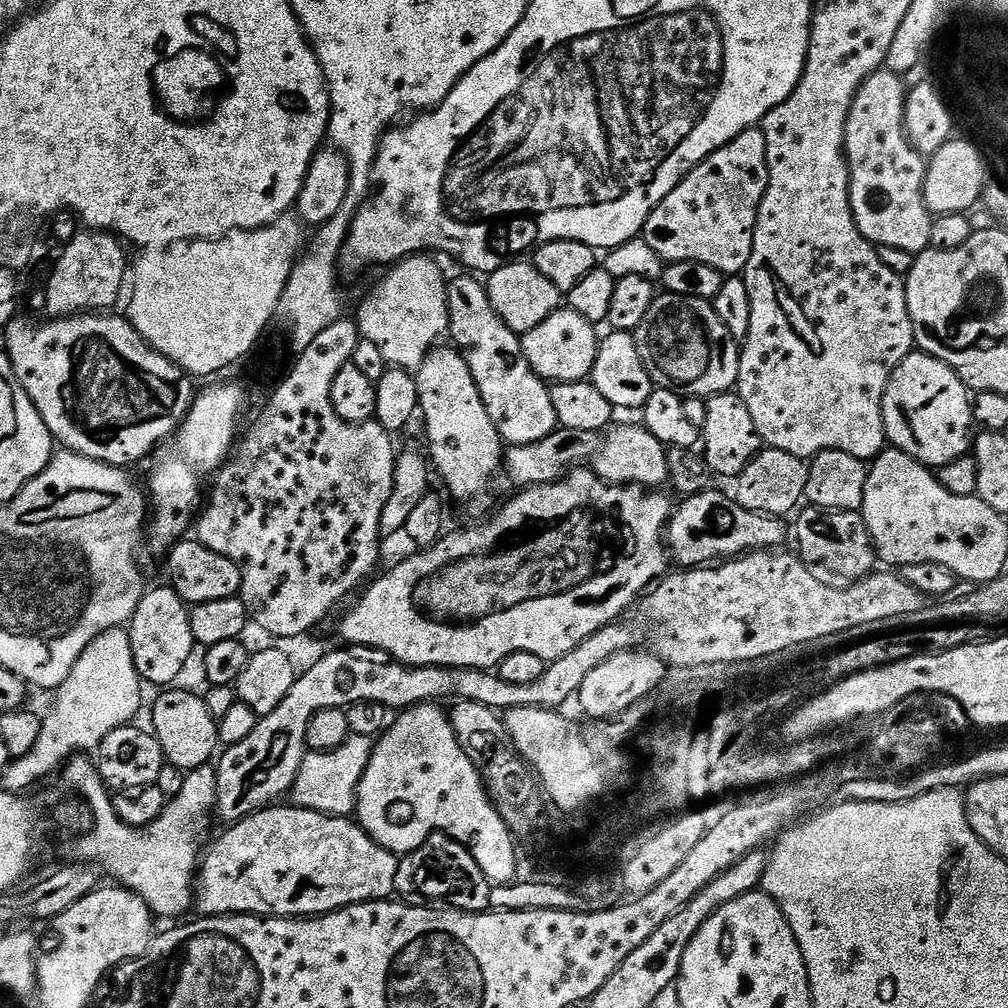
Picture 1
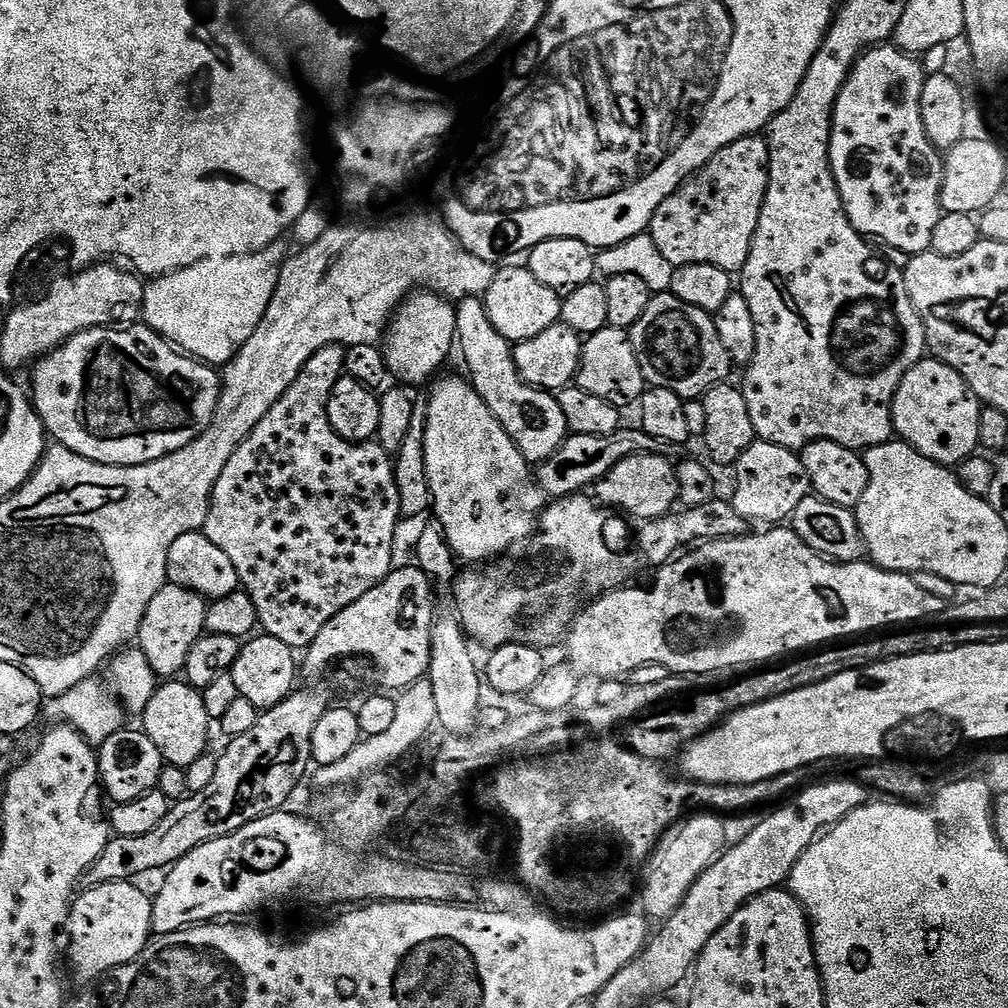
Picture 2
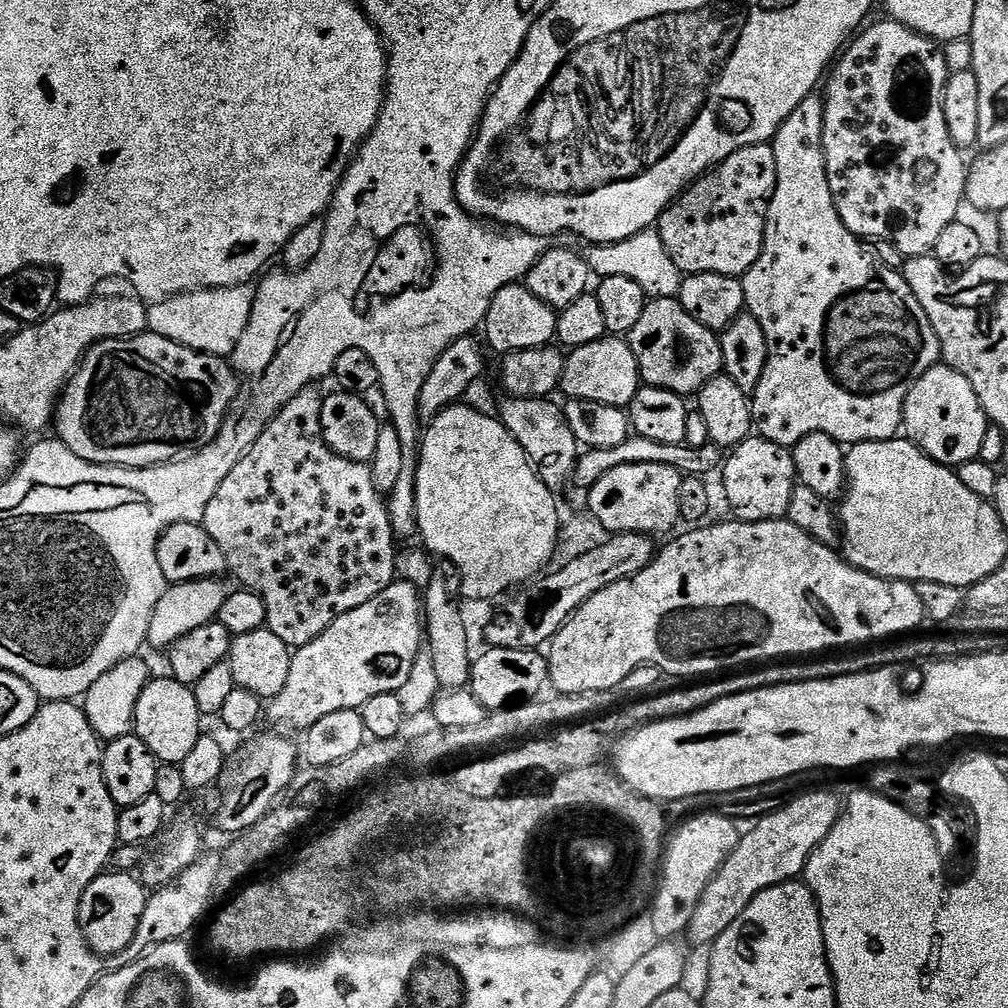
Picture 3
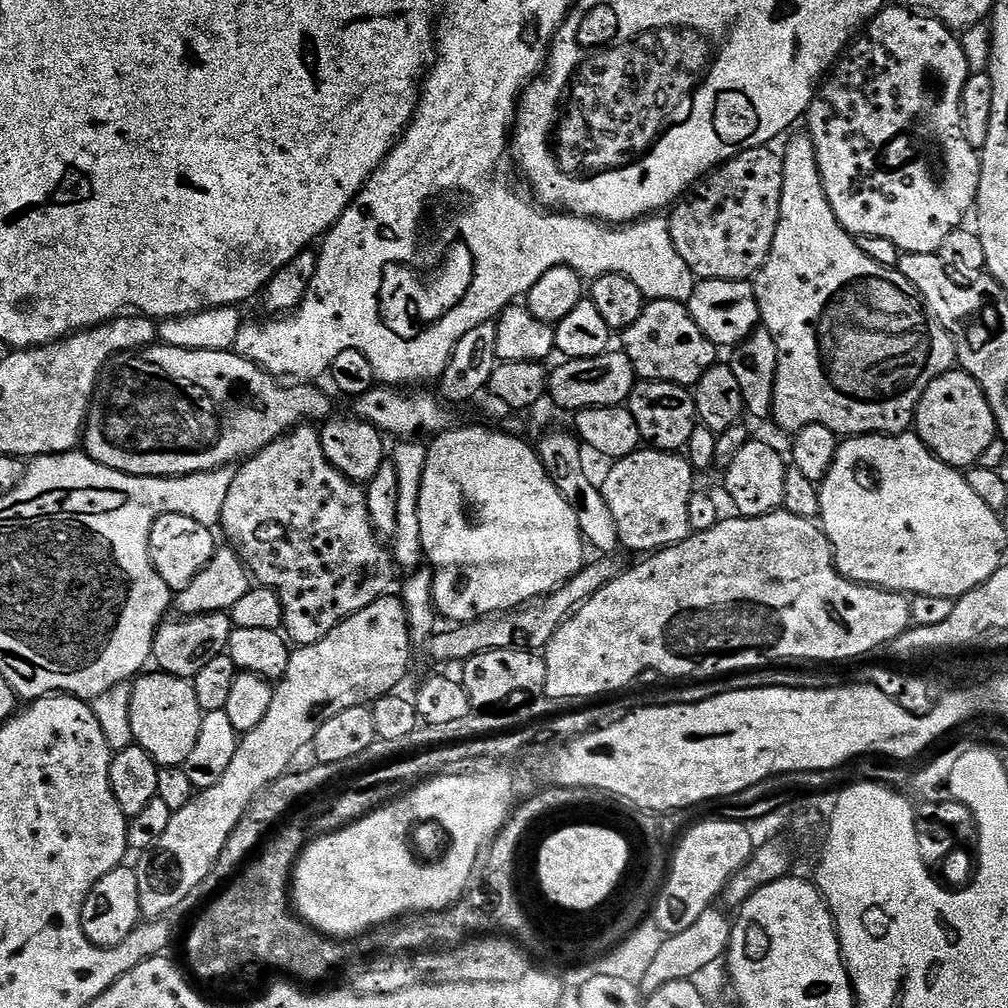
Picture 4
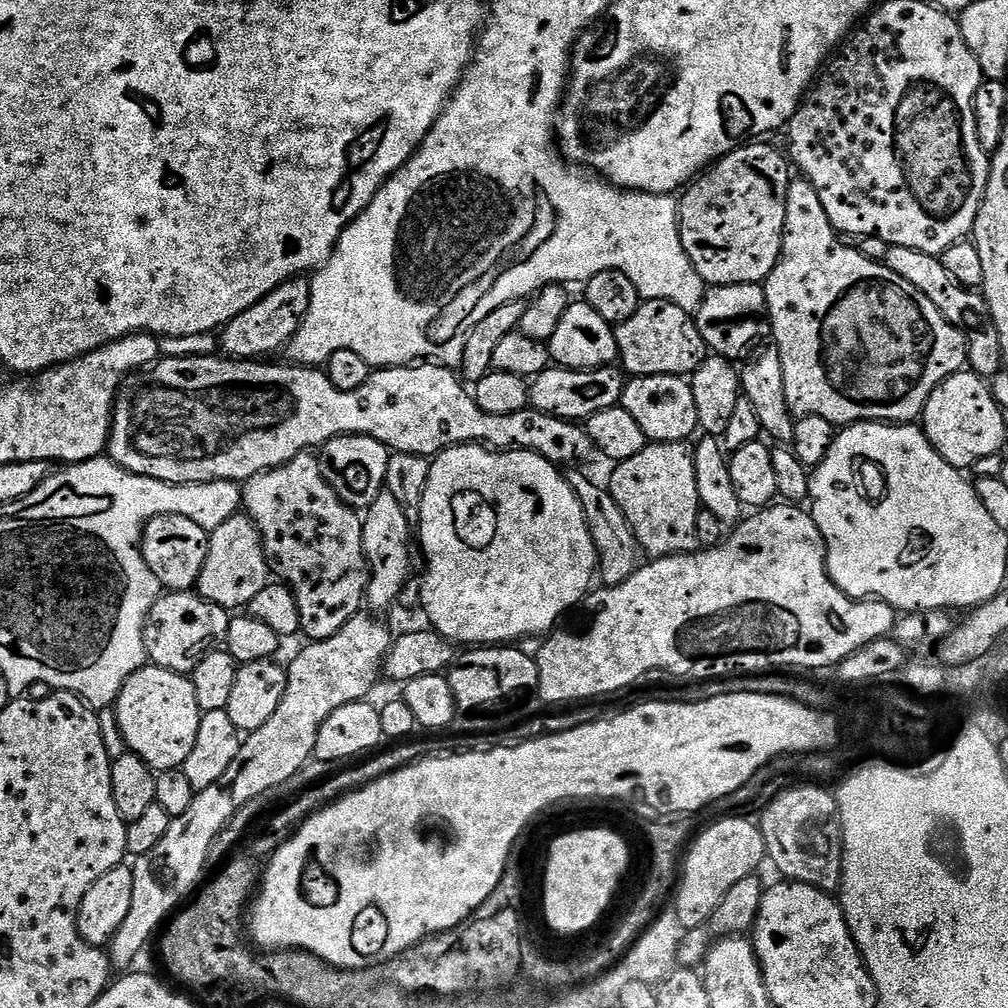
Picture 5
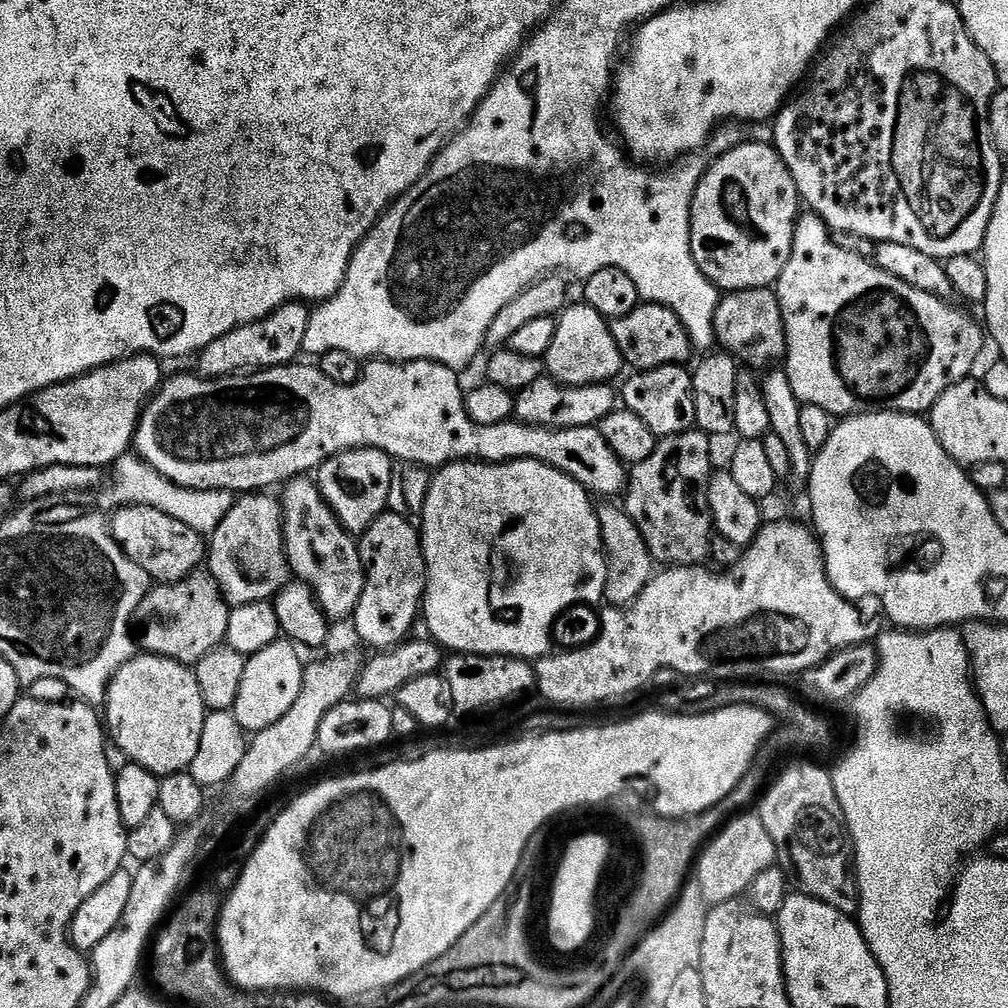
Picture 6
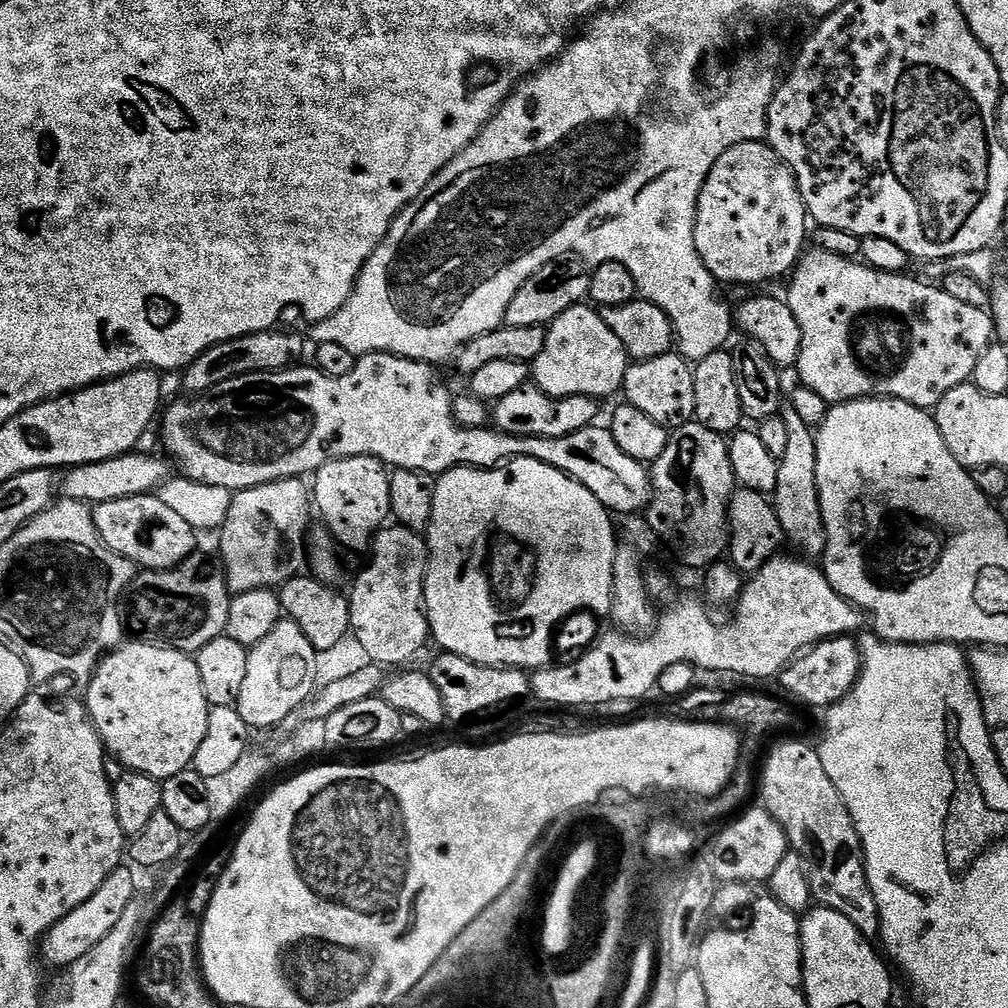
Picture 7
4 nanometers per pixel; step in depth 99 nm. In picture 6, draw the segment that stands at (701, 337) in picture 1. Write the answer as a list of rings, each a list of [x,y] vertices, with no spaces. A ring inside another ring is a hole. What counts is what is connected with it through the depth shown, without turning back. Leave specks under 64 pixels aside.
[[[641,302],[634,311],[626,314],[626,318],[611,321],[612,333],[614,334],[614,342],[618,342],[618,350],[622,354],[625,365],[632,370],[645,372],[651,368],[658,366],[666,366],[667,364],[684,364],[687,356],[694,352],[692,340],[686,334],[686,330],[682,326],[682,322],[678,318],[678,314],[674,314],[674,310],[670,310],[661,304],[653,304],[651,302]]]

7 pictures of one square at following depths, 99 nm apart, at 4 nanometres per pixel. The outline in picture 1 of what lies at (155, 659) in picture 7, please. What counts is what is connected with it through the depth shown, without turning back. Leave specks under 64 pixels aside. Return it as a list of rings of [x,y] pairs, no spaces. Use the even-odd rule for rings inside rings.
[[[164,690],[160,697],[156,700],[156,705],[152,708],[152,725],[151,731],[154,733],[156,740],[162,746],[164,751],[164,759],[169,764],[178,766],[186,774],[192,772],[196,768],[209,763],[217,755],[218,749],[221,747],[220,735],[216,729],[217,720],[210,714],[210,710],[206,710],[203,695],[195,696],[192,692],[172,692],[176,690]]]

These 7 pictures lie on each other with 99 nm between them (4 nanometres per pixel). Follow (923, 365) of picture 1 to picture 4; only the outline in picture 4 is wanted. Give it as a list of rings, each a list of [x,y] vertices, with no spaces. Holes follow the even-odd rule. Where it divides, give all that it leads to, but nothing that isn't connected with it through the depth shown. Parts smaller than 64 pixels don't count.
[[[953,370],[934,378],[916,407],[915,435],[943,464],[957,470],[976,466],[992,440],[997,439],[994,414],[974,378],[962,370]]]

